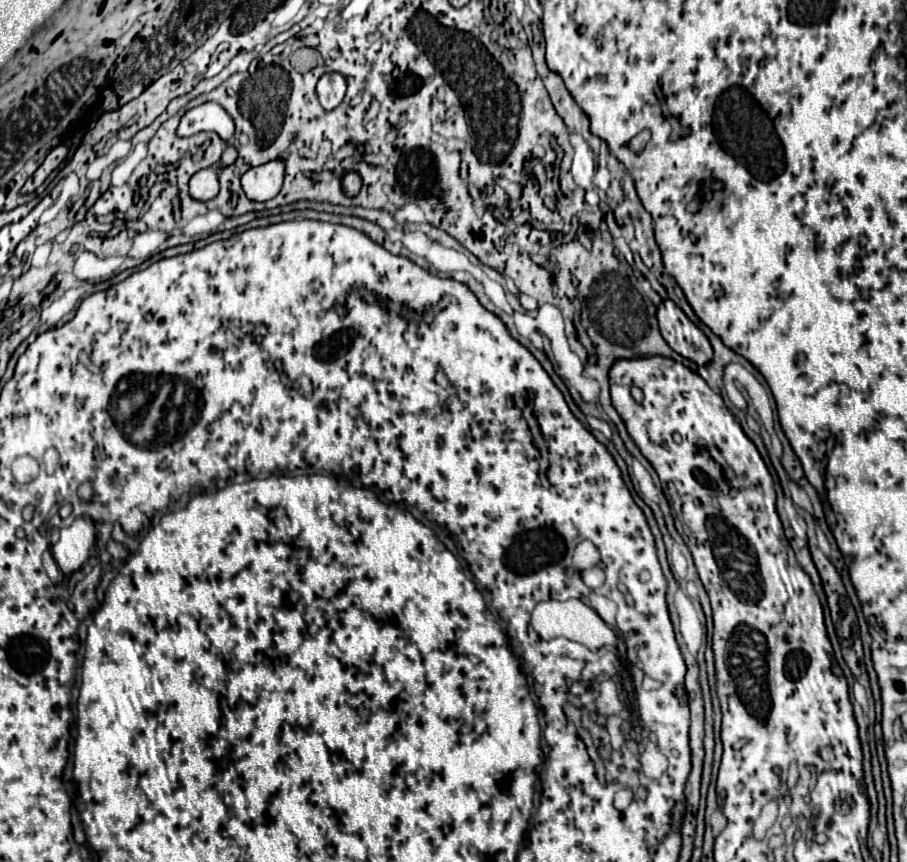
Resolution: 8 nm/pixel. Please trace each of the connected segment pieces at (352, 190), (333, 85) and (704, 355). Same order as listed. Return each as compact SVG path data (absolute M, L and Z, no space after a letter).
M348 170L348 172L344 172L344 176L342 176L342 180L340 180L340 186L342 186L342 192L346 194L346 196L356 196L358 192L360 192L360 188L362 188L362 180L360 180L360 174L356 172L356 170Z
M330 72L330 74L324 74L316 86L316 94L318 94L318 100L320 100L320 106L324 110L332 110L336 108L342 98L344 98L344 92L346 92L346 82L340 74L336 72Z
M674 310L674 314L668 314L662 320L662 336L674 352L698 366L706 366L714 356L708 338L686 318L682 310Z

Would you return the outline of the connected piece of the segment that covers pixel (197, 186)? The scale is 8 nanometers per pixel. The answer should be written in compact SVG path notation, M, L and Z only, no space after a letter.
M204 168L190 178L190 196L200 202L208 202L218 194L218 168Z

